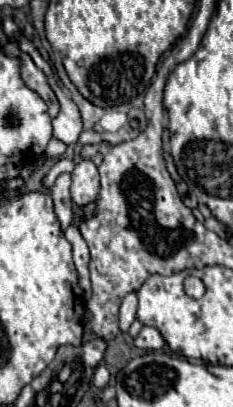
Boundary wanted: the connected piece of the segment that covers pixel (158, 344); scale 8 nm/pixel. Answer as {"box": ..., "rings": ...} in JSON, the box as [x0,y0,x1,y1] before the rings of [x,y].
{"box":[134,327,164,351],"rings":[[[142,327],[142,331],[134,337],[134,345],[138,349],[146,349],[146,351],[156,351],[164,347],[164,339],[160,335],[158,329],[154,327]]]}

